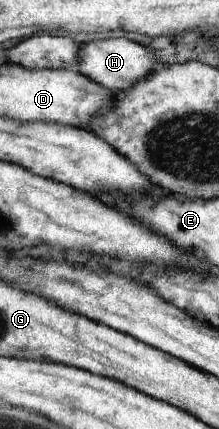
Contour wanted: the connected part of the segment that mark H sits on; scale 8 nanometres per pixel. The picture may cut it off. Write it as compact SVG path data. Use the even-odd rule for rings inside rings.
M96 39L87 44L80 46L81 57L77 64L78 72L93 79L100 86L104 86L110 91L121 91L131 87L134 83L141 81L143 78L151 77L154 71L163 69L162 64L158 64L152 56L152 52L140 43L129 39Z

